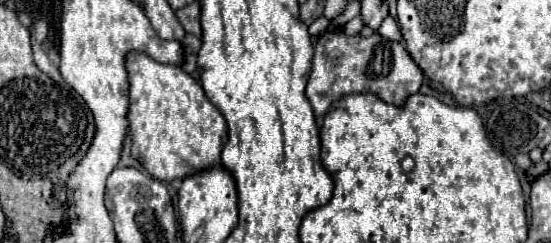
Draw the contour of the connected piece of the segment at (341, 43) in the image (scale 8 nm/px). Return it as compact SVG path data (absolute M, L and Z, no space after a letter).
M339 29L327 31L319 37L313 55L313 67L307 81L305 95L313 105L315 117L323 117L333 109L333 103L353 93L373 93L381 101L395 107L405 107L405 99L419 91L423 73L411 55L405 51L403 43L387 41L379 33L371 37L345 37Z

